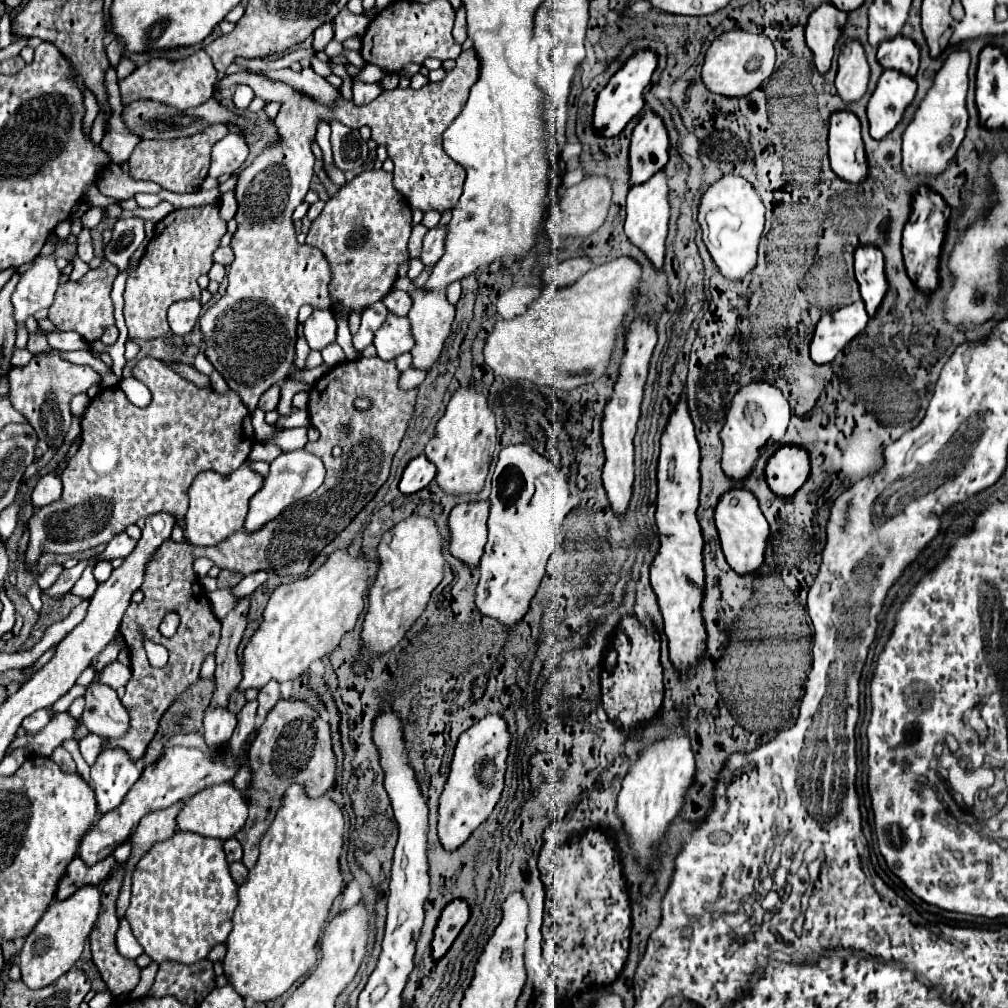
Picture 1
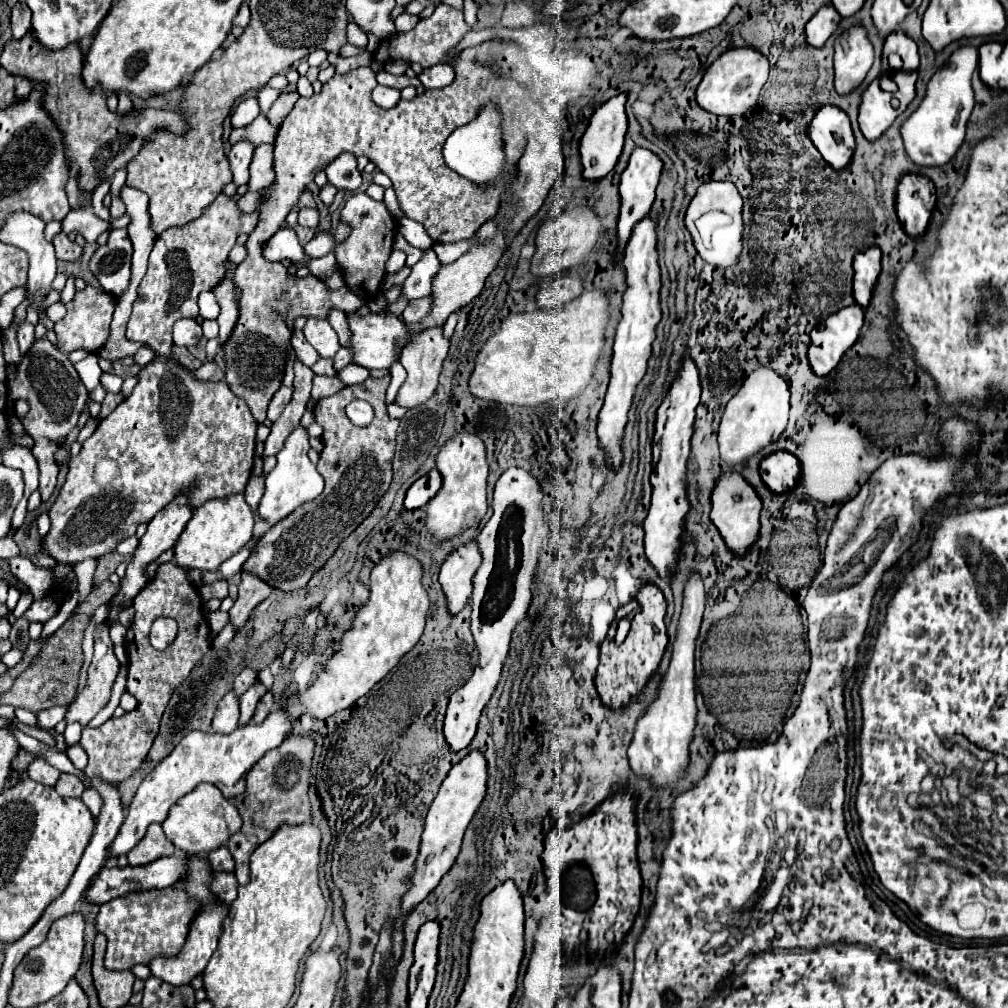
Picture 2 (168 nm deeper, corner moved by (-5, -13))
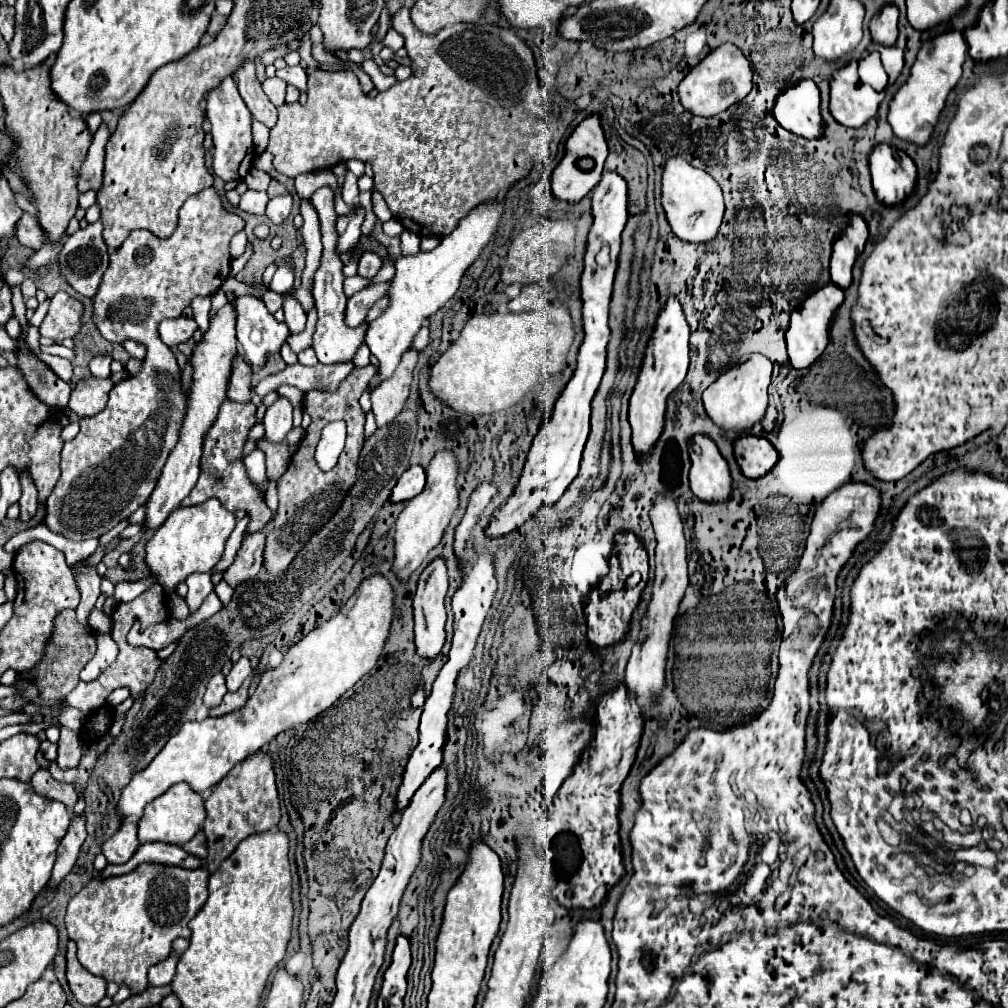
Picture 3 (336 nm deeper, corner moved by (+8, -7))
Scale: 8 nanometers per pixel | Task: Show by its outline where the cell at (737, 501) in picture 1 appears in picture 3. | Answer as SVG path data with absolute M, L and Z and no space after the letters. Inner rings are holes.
M700 434L694 436L690 442L690 460L692 460L690 488L692 488L694 496L704 504L726 504L732 496L732 476L730 476L726 460L718 452L716 444L706 436L700 436Z

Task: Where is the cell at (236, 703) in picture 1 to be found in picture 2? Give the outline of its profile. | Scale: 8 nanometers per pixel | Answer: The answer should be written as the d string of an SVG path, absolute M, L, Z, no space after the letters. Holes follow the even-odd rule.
M246 667L234 680L233 688L240 698L255 682L259 682L257 672Z

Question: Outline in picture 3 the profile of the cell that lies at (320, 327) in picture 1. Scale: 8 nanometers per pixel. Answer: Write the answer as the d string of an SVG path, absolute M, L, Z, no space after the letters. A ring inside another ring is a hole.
M288 298L284 302L284 316L286 316L286 324L288 324L288 328L290 328L292 334L298 334L298 332L302 332L306 328L308 316L306 316L304 308L296 300Z

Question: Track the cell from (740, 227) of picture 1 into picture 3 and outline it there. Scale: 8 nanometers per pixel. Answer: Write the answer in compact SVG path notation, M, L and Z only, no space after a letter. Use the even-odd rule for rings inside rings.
M670 158L662 176L662 206L672 232L692 244L708 244L716 238L724 216L724 198L718 182L704 170L690 166L684 158Z

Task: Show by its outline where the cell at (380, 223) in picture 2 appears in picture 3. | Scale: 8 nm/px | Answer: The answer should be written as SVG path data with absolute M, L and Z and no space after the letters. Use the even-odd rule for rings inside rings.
M348 172L348 176L346 176L346 182L344 182L344 190L342 190L342 194L344 194L344 202L348 204L348 206L354 206L356 204L356 200L358 200L358 178L352 174L352 172Z

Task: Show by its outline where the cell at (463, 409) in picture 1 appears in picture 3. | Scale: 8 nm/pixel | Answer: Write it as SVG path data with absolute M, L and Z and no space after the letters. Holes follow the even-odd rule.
M450 448L438 450L434 458L430 460L430 466L426 470L426 486L424 490L414 496L412 500L406 502L406 508L400 512L396 524L394 524L394 542L396 542L396 552L394 552L394 566L396 574L406 580L426 558L426 554L440 544L444 530L448 528L454 512L458 510L458 460L456 454Z

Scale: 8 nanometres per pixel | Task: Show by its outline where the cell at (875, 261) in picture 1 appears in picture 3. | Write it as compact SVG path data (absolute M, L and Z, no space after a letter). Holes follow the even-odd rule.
M852 218L850 226L844 234L834 242L832 260L830 260L830 276L836 286L846 290L852 284L852 268L860 252L864 250L868 240L868 226L864 218Z

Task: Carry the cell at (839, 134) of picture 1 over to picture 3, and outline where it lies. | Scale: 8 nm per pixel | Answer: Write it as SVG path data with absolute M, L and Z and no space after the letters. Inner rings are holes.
M802 80L778 96L774 118L788 132L814 140L824 136L824 118L820 114L820 90L812 80Z

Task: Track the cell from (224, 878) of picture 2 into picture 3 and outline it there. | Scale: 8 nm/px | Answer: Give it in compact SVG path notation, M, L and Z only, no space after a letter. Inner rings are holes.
M142 864L136 870L110 876L106 880L94 878L84 890L80 890L66 908L66 930L72 940L78 944L78 960L80 964L96 976L106 978L108 982L126 982L132 988L132 994L140 994L148 988L148 968L166 958L172 950L172 942L178 936L190 938L188 922L202 910L210 892L208 892L210 872L206 868L186 870L176 866L162 864Z

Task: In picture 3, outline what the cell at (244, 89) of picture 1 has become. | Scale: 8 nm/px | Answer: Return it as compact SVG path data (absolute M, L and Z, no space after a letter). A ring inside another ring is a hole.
M226 78L222 86L212 90L206 96L206 118L212 122L212 138L214 138L214 174L220 176L224 182L244 178L254 160L254 146L252 146L252 114L242 102L238 94L238 86L234 78Z

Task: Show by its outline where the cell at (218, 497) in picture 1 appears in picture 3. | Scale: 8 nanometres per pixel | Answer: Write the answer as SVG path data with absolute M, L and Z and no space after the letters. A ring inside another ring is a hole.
M210 498L194 508L178 508L170 518L156 530L146 544L146 562L158 576L158 584L166 586L166 592L174 592L194 572L210 572L222 558L228 536L232 534L236 518L222 506L220 500Z

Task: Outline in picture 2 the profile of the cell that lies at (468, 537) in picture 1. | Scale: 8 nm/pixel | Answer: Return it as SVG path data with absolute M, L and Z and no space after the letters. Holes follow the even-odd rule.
M475 542L455 550L443 562L439 572L439 582L445 594L449 616L457 616L467 604L473 590L471 576L479 568L479 562L481 562L481 554Z

